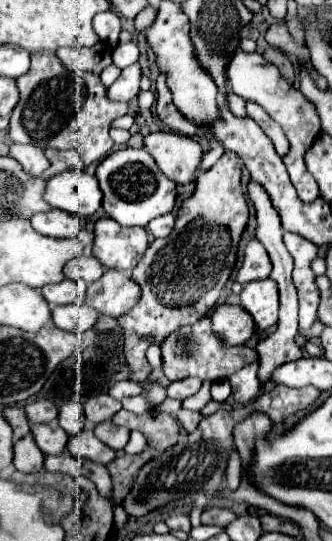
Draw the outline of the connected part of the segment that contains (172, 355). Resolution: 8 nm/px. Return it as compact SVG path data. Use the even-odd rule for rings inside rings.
M210 317L200 319L196 325L190 325L188 329L180 329L180 333L174 333L164 341L162 345L162 357L164 357L164 375L170 381L186 379L186 377L200 377L204 381L220 381L228 379L232 373L242 369L244 365L252 363L258 353L256 349L250 349L246 345L224 345L210 329Z

